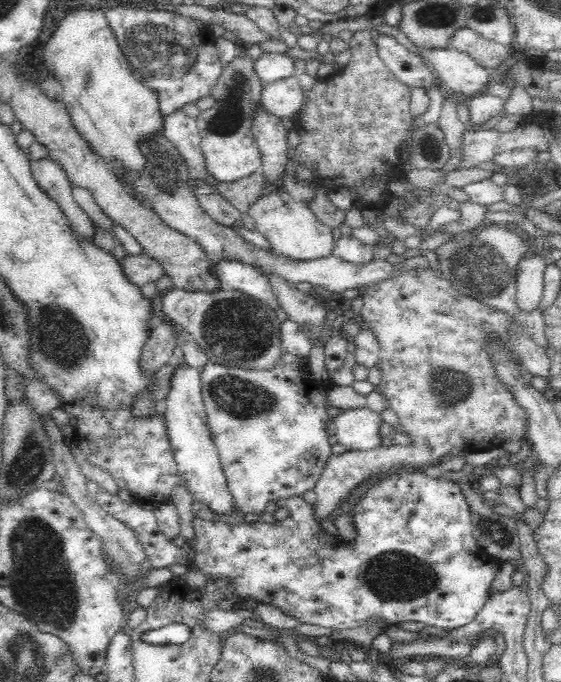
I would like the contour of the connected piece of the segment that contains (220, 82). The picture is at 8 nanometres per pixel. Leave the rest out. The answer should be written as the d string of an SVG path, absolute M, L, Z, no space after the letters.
M239 44L232 61L222 64L220 74L208 90L207 96L213 99L213 105L208 111L200 111L196 118L206 164L219 181L236 180L261 170L261 154L253 126L263 106L266 82L258 76L255 62L248 56L246 45Z

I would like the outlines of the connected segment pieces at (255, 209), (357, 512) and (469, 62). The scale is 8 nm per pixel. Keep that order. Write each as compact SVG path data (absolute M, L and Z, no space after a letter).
M280 190L266 193L249 208L248 213L256 221L256 229L268 239L268 247L278 254L304 262L333 254L336 240L332 229L320 222L311 208L296 202L289 193Z
M400 470L392 473L388 478L381 480L361 498L361 501L353 508L353 522L357 536L355 543L351 546L342 538L331 535L325 528L316 523L313 518L312 505L304 501L302 497L292 497L287 500L286 508L290 511L287 519L279 521L275 525L269 525L263 521L257 523L239 522L238 524L228 524L228 522L216 520L204 520L194 517L192 524L196 528L195 547L196 547L196 566L204 573L208 581L220 583L226 588L226 595L239 598L240 596L253 596L262 603L269 602L279 606L286 614L297 616L304 623L319 624L320 626L331 626L338 629L349 629L359 627L372 616L381 616L394 624L400 622L420 622L426 626L434 626L443 630L454 630L461 626L470 624L476 615L483 609L493 594L490 592L501 562L492 558L484 552L484 549L477 543L473 535L472 509L466 493L461 487L463 481L448 481L444 478L430 478L421 470Z
M447 45L444 48L422 48L420 54L431 64L437 80L462 96L483 93L490 71L479 65L469 54Z

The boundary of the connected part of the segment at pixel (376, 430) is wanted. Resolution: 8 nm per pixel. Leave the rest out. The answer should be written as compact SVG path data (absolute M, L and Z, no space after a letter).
M369 407L344 410L333 419L336 437L347 451L371 450L381 446L380 428L384 425L380 412Z

